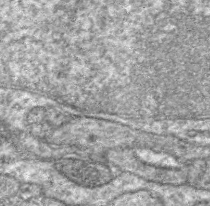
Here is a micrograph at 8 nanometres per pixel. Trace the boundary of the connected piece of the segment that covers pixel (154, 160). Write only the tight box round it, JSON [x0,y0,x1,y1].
[105,148,188,185]

